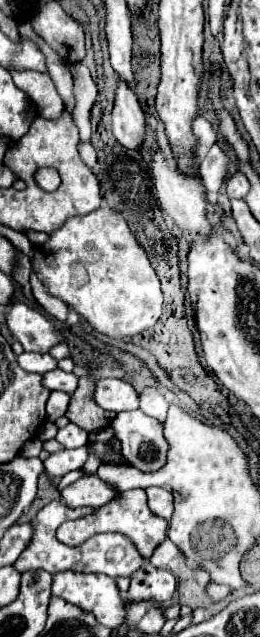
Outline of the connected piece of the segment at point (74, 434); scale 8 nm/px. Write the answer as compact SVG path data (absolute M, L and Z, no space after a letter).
M67 424L65 428L59 428L55 440L63 448L79 448L79 446L83 446L83 444L89 442L87 432L85 430L79 430L79 426L75 426L75 424Z

